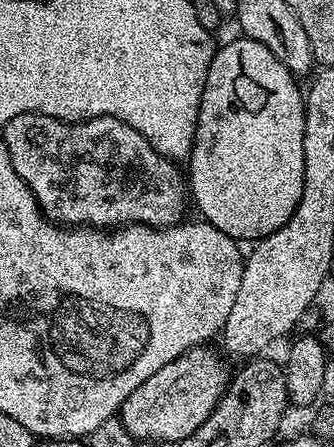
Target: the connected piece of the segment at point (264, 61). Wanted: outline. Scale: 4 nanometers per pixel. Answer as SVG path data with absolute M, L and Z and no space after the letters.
M236 37L230 41L226 47L218 46L213 52L213 60L207 73L207 81L203 89L203 97L199 105L199 117L197 118L197 128L195 129L195 141L193 142L193 151L189 154L187 160L187 187L191 192L191 199L197 202L197 207L201 210L200 218L206 223L215 225L223 233L227 233L232 239L238 241L256 241L265 235L275 233L275 229L283 227L295 213L299 205L299 197L303 193L303 133L305 132L305 100L303 98L302 88L297 88L298 80L292 71L287 70L283 61L267 49L267 45L259 45L259 41Z

